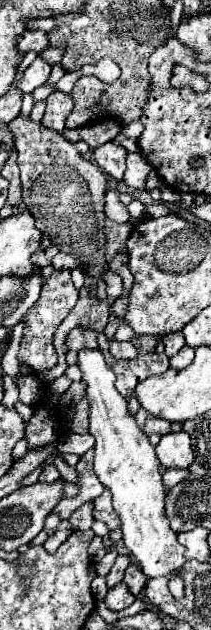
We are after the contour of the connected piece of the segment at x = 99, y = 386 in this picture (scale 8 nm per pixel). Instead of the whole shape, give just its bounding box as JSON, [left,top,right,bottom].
[79,349,187,599]

